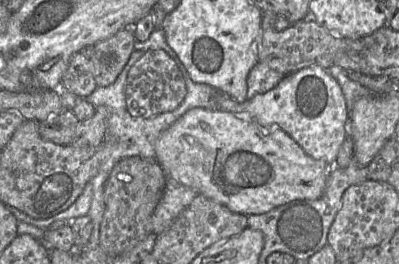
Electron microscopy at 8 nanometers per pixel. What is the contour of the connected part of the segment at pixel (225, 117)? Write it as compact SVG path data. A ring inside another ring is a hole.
M202 107L188 110L164 130L155 143L155 152L156 160L166 176L233 212L247 216L263 214L295 200L320 198L334 166L308 156L285 131L278 127L263 126L248 113Z

